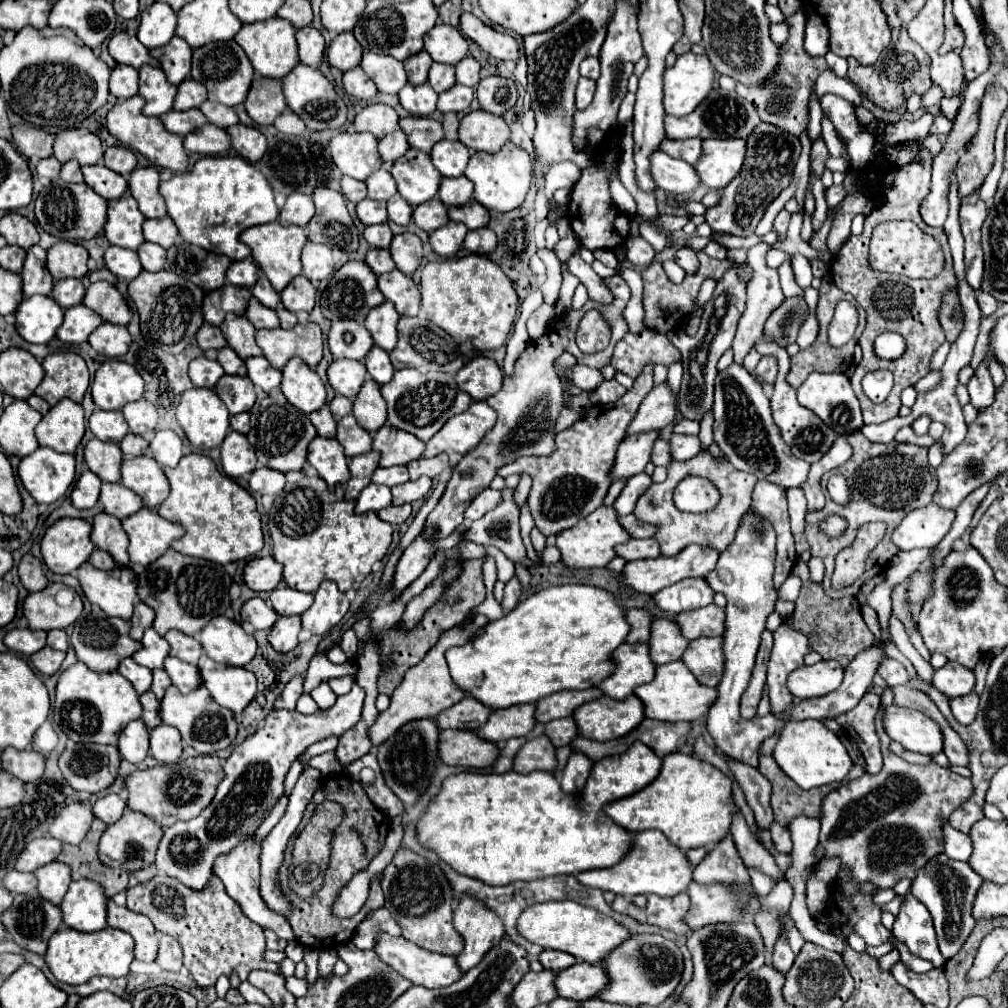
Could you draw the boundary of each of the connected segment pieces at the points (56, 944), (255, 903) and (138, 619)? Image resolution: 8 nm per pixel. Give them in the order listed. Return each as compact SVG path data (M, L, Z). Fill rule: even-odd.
M63 927L51 935L45 961L55 979L71 985L85 983L95 975L125 977L129 975L129 965L133 961L133 939L129 933L111 927L101 929L97 933L81 933L77 929Z
M249 835L249 839L245 839L245 843L241 843L241 847L235 847L233 851L229 851L229 855L219 855L217 863L213 865L213 871L219 875L219 879L223 881L227 893L239 903L241 911L255 923L259 923L263 929L271 929L277 937L283 939L295 939L287 919L281 919L281 915L277 915L275 911L269 911L269 907L265 907L265 901L261 901L261 893L257 891L259 881L261 881L261 871L259 871L259 855L261 855L261 843L255 841L255 835Z
M137 601L135 613L131 617L131 633L129 633L131 639L139 641L141 635L143 635L143 631L153 625L153 619L155 619L155 611L149 605L145 605L143 601Z

